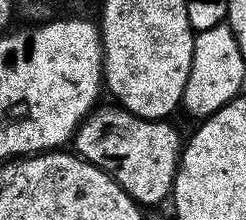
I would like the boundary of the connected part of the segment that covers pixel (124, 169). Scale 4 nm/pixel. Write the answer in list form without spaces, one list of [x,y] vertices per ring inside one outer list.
[[[119,105],[112,107],[97,106],[84,118],[84,122],[76,128],[74,136],[75,154],[87,163],[92,163],[98,169],[106,172],[127,195],[136,200],[137,204],[160,203],[167,200],[172,193],[172,184],[176,181],[176,169],[182,150],[182,135],[171,127],[171,122],[158,119],[140,119],[131,115]]]

